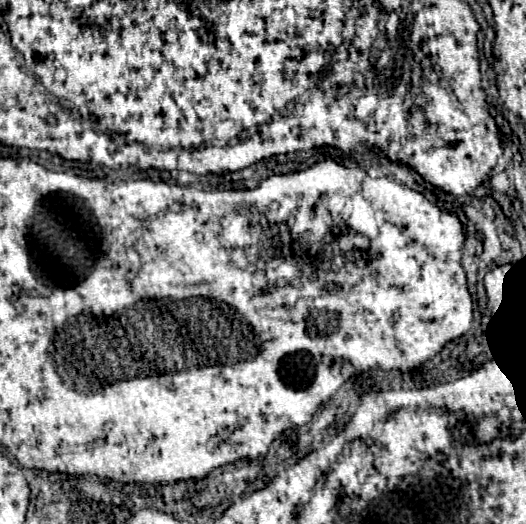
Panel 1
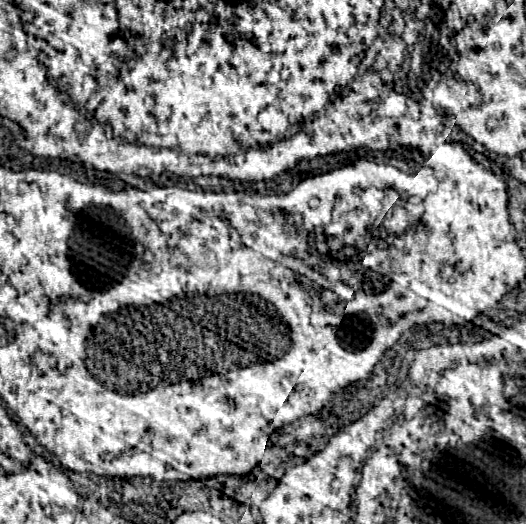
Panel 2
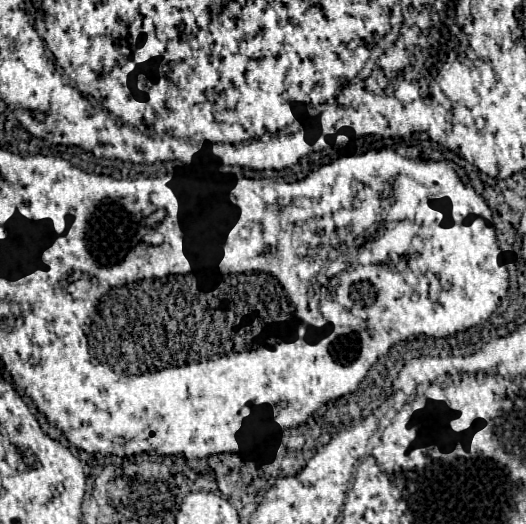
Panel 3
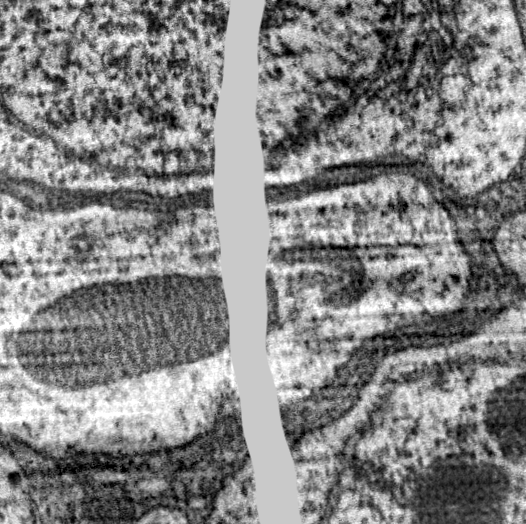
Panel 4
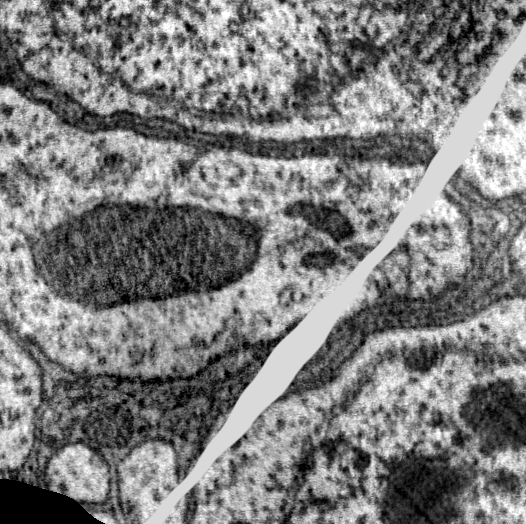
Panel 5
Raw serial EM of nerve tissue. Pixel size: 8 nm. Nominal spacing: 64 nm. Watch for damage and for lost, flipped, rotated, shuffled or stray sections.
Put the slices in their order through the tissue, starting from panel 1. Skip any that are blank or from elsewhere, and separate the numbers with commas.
1, 2, 3, 4, 5

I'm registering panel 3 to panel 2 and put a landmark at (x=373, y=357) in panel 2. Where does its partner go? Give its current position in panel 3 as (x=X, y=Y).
(x=364, y=374)

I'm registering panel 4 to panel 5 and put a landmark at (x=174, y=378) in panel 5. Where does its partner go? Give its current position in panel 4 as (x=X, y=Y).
(x=169, y=442)

